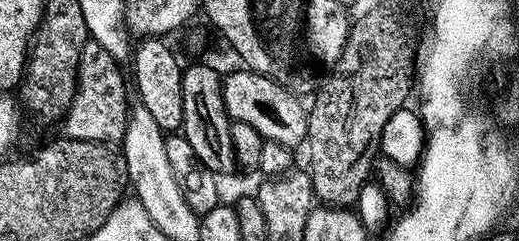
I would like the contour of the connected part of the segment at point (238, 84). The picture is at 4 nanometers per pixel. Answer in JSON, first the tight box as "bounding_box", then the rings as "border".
{"bounding_box":[222,67,308,147],"border":[[[238,67],[235,73],[226,73],[222,79],[222,94],[224,107],[228,111],[231,121],[248,123],[260,131],[263,139],[284,143],[291,147],[307,140],[308,109],[301,105],[299,98],[271,77],[254,73],[251,69]]]}

